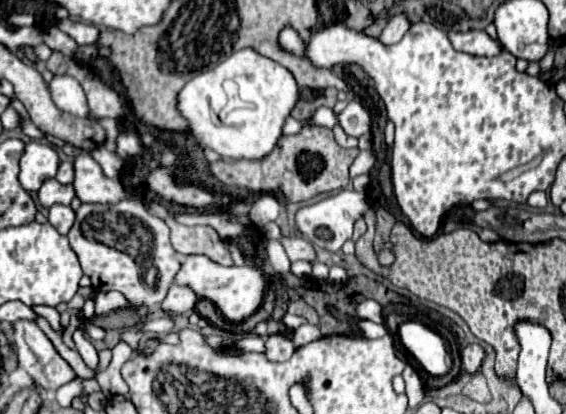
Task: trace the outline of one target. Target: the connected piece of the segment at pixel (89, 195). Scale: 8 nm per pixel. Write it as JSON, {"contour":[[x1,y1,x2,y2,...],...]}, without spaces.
{"contour":[[81,152,75,158,75,194,81,202,93,204,117,204,129,196,119,177,108,178,101,172,101,166,89,156,89,152]]}

